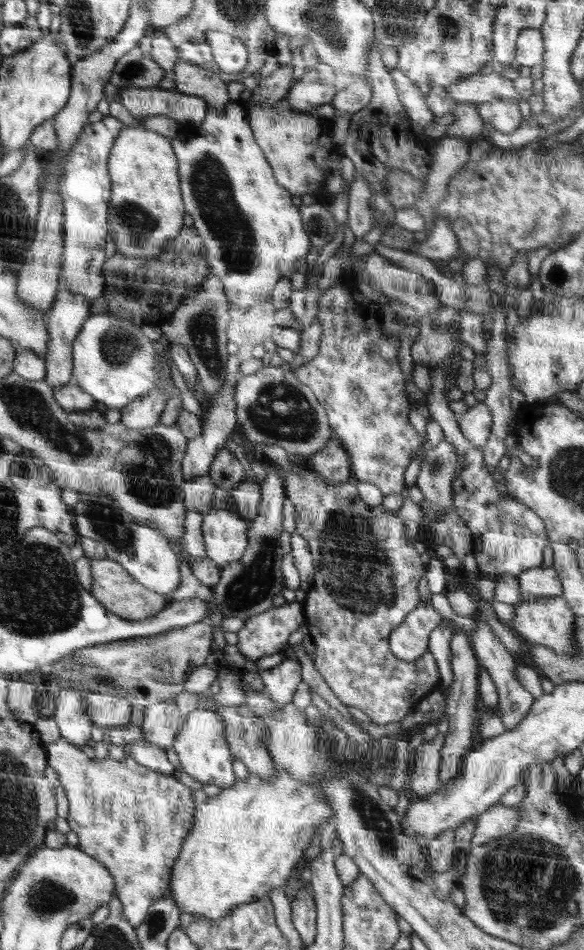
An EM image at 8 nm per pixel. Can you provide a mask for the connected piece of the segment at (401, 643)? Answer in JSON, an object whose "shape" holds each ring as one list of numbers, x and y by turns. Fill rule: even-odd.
{"shape":[[421,599,389,638,389,649,400,660,412,662,429,650,429,634,444,618,430,600]]}

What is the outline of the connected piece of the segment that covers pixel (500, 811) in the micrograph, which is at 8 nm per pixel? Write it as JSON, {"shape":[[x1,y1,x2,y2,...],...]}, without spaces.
{"shape":[[496,803,486,812,474,817,475,831,471,840,470,848,476,849,498,837,506,837,519,823,521,812,518,806,507,807]]}

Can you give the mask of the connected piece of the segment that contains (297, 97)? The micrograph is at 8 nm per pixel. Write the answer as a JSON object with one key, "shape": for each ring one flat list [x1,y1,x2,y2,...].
{"shape":[[318,60,293,84,286,98,291,109,314,114,317,106,328,104,334,98,334,88,328,86,334,86,334,70]]}

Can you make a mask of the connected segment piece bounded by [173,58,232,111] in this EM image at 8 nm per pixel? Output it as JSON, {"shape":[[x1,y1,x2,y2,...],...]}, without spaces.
{"shape":[[178,59,174,64,175,90,181,93,203,98,209,108,224,110,230,102,227,84,218,74,204,70,200,65,184,59]]}

